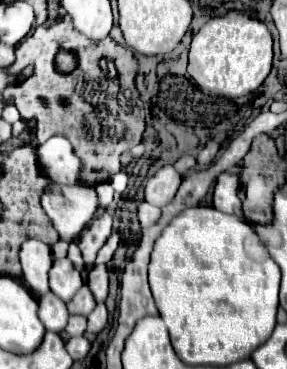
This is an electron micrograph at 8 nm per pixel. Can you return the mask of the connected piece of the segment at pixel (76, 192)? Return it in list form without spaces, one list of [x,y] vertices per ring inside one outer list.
[[[50,182],[42,194],[42,208],[60,234],[60,240],[72,242],[94,218],[98,194],[92,186],[64,186]]]

